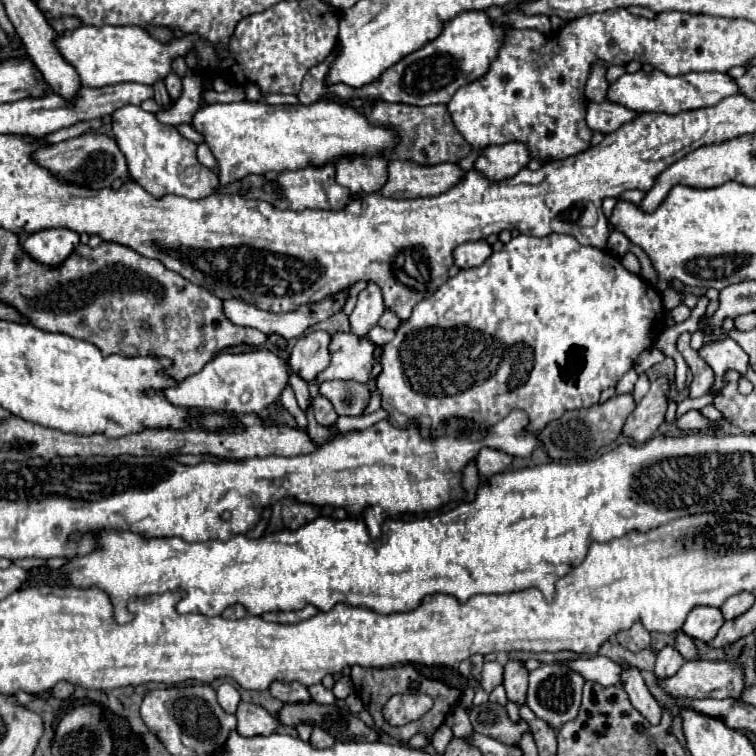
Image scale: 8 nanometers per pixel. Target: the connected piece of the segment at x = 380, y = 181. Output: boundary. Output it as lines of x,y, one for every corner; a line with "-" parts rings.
383,156
371,160
347,160
347,164
339,164
337,168
337,182
349,188
353,196
367,196
383,188
387,182
387,166
389,162

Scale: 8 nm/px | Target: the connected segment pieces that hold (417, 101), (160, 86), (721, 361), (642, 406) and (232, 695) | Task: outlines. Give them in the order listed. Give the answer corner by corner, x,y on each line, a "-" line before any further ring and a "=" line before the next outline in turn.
463,12
455,20
447,22
443,26
443,32
439,38
431,40
431,44
425,44
411,56
405,56
395,68
389,68
379,78
379,84
367,84
367,88
343,88
343,84
335,84
335,88
323,88
323,76
327,76
327,60
323,64
317,64
307,72
301,84
301,92
297,94
301,104
313,104
323,94
333,92
341,104
347,106
349,98
365,96
365,98
377,98
383,102
403,102
413,106
431,106
431,104
447,104
453,94
479,78
483,78
491,66
491,62
497,58
505,36
511,32
511,26
493,24
487,12
=
163,80
161,82
157,82
155,86
153,86
153,90
155,90
155,102
157,104
161,104
165,110
167,108
171,108
171,98
169,98
169,94
167,94
167,90
165,90
165,84
163,84
=
723,338
723,340
713,340
713,342
703,344
699,350
699,356
715,372
715,382
709,394
723,386
723,372
727,368
735,368
737,372
743,374
749,366
749,356
743,352
743,348
733,338
=
659,376
651,384
647,396
637,404
637,408
627,418
623,434
631,436
635,442
647,442
649,438
653,438
657,428
665,420
669,402
667,394
669,394
669,380
665,376
=
221,684
219,690
217,690
217,698
219,698
221,708
227,714
235,714
237,712
237,706
239,706
241,698
239,698
239,692
231,684

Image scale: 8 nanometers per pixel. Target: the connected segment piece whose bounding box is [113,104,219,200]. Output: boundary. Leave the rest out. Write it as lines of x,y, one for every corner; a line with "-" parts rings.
129,104
119,108
113,114
113,134
123,156
127,158
131,178
153,198
177,194
189,200
201,200
219,190
217,172
199,164
195,156
197,144
183,138
175,126
165,126
151,112
143,112
141,106

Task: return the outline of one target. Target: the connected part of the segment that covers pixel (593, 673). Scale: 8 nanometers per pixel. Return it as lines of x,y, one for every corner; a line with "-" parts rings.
593,656
593,658
579,658
579,660
567,660
563,662
565,666
569,666
573,672
581,674
587,682
595,682
601,686
615,686
615,688
623,688
621,684
621,672
623,666
613,662
611,658
605,656

